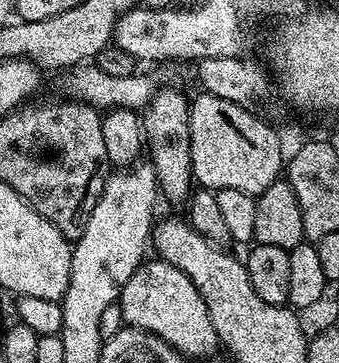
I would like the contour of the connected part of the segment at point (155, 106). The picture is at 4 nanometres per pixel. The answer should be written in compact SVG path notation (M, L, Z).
M160 88L153 94L142 114L142 132L147 140L149 163L155 167L160 192L171 201L186 202L193 191L193 168L190 157L188 98L175 90Z

